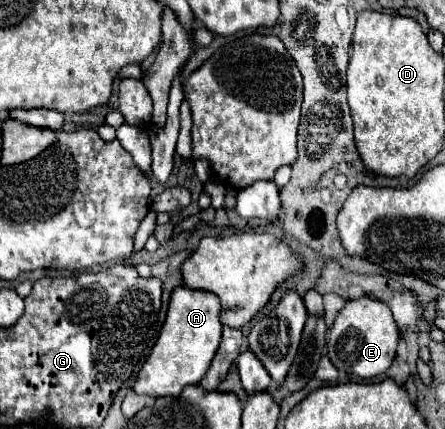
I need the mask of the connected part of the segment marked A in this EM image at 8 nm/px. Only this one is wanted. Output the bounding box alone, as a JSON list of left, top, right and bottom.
[134,286,222,396]

